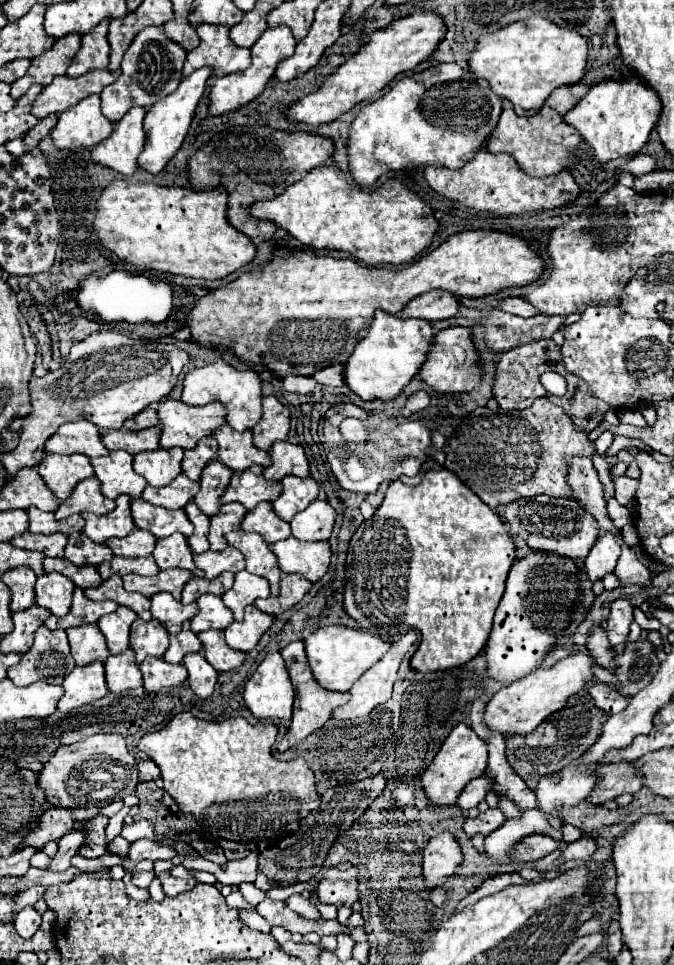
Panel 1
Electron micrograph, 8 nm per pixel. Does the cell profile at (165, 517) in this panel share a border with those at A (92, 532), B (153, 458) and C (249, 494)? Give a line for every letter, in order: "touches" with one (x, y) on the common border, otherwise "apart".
A: touches (131, 514)
B: apart
C: apart

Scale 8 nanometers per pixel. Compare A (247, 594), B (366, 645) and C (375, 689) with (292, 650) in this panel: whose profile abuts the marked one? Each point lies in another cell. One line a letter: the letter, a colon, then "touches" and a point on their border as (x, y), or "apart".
A: apart
B: touches (314, 676)
C: touches (341, 704)

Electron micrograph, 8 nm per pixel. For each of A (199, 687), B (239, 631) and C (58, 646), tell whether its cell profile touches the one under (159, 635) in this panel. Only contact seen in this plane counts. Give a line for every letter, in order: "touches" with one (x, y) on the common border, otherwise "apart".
A: apart
B: apart
C: apart

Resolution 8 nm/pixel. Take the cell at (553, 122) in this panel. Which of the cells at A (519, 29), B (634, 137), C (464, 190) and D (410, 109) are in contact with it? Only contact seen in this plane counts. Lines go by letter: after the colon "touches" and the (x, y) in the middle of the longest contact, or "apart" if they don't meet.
A: touches (537, 110)
B: touches (570, 124)
C: touches (519, 166)
D: touches (496, 123)

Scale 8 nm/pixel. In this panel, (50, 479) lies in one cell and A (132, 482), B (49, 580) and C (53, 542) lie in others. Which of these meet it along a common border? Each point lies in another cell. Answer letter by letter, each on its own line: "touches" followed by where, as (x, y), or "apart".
A: touches (92, 466)
B: apart
C: apart

